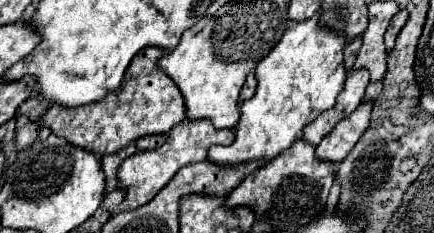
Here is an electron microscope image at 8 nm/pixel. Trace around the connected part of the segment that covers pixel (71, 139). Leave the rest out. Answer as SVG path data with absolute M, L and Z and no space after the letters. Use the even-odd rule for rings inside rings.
M157 47L140 50L135 60L131 60L131 68L127 68L119 92L111 92L111 96L99 104L75 108L75 112L67 112L67 108L49 108L41 118L41 126L49 128L55 136L65 138L69 144L99 156L115 154L143 136L167 134L175 124L183 122L183 96L179 96L171 78L165 72L159 72L155 64L166 53Z

